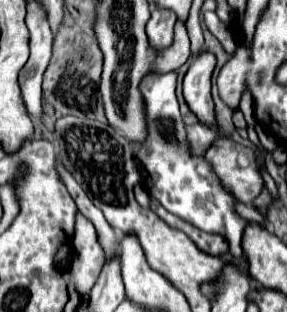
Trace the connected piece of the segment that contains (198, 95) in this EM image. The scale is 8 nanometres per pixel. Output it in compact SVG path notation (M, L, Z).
M200 51L194 57L188 73L184 75L184 99L188 107L198 115L198 119L206 125L216 127L214 119L214 101L210 97L210 77L216 67L216 57L210 51Z

